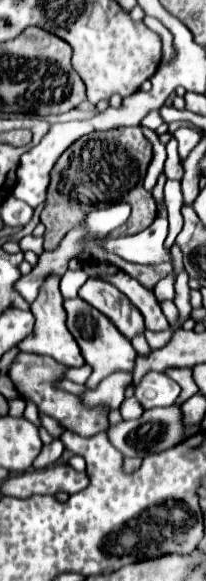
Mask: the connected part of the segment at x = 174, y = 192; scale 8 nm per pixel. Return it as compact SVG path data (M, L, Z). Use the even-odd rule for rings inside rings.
M167 180L164 186L164 198L167 202L169 231L167 235L167 248L173 246L177 234L183 228L183 216L181 216L181 204L183 204L183 194L181 190L181 182L179 180Z

